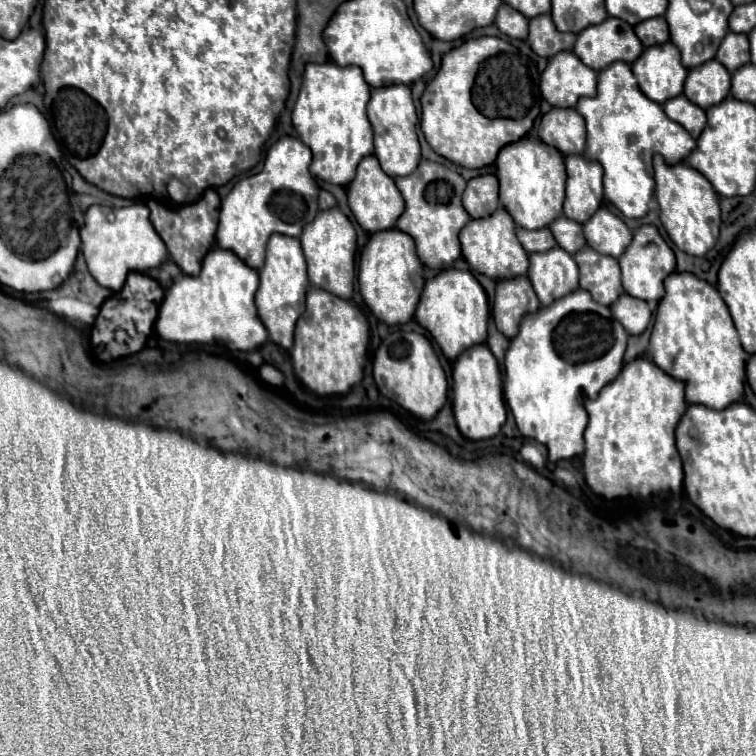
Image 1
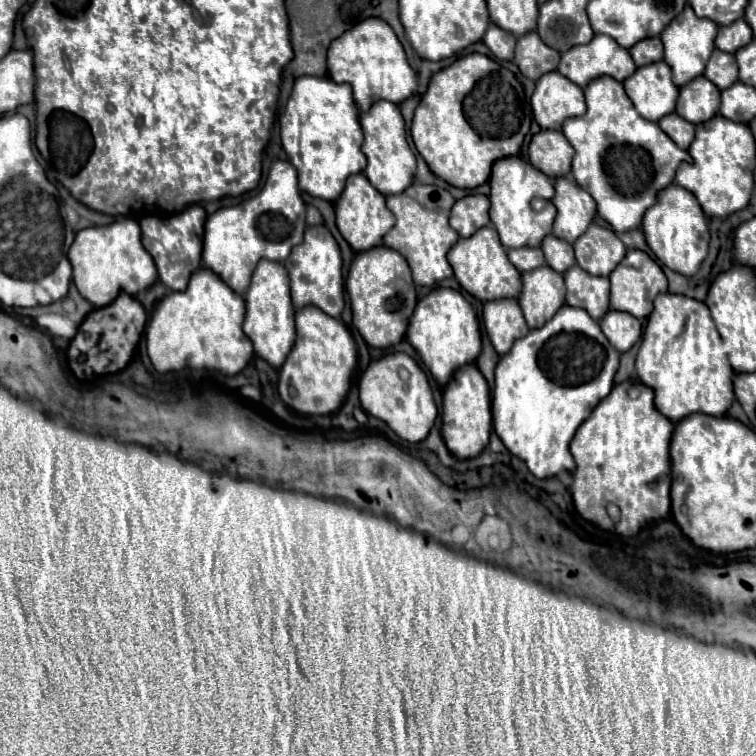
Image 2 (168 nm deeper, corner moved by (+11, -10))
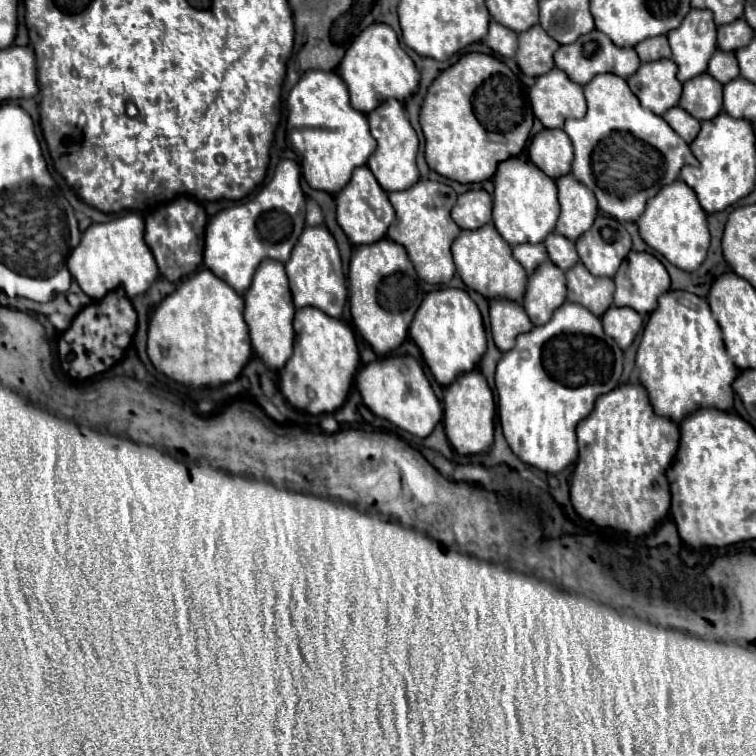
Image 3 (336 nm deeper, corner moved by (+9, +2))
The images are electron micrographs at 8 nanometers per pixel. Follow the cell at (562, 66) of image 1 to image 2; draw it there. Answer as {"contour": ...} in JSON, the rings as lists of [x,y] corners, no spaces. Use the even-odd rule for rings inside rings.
{"contour":[[[548,72],[536,82],[532,114],[542,130],[562,130],[564,120],[586,112],[584,92],[560,72]]]}

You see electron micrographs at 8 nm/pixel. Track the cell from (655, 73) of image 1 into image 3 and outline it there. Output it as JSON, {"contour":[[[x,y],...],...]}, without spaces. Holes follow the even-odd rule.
{"contour":[[[668,58],[644,62],[628,78],[628,86],[644,108],[654,114],[664,114],[668,108],[678,104],[682,94],[682,84],[678,82],[676,72],[676,64]]]}

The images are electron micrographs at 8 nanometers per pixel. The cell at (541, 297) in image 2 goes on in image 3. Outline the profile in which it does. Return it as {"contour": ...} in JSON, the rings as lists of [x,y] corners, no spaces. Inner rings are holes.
{"contour":[[[546,260],[546,264],[540,264],[530,276],[526,294],[522,300],[522,306],[526,308],[530,320],[534,326],[546,324],[554,310],[562,306],[566,300],[566,278],[564,272]]]}

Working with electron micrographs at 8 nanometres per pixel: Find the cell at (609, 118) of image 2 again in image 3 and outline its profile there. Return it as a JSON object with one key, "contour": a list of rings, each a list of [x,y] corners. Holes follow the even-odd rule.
{"contour":[[[598,74],[594,76],[594,80],[584,84],[584,96],[588,102],[584,118],[570,118],[564,124],[564,132],[574,144],[572,174],[576,176],[576,180],[594,190],[600,210],[604,210],[620,222],[636,222],[644,212],[646,200],[654,196],[662,186],[672,184],[678,178],[680,168],[684,164],[696,162],[694,154],[690,152],[690,146],[666,124],[662,116],[650,112],[648,108],[642,108],[640,100],[634,96],[634,92],[630,92],[624,78],[614,74]]]}

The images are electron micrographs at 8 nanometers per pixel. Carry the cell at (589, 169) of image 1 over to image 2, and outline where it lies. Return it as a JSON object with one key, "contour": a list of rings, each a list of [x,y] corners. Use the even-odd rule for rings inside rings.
{"contour":[[[556,178],[554,188],[556,196],[552,202],[558,208],[554,236],[574,244],[574,240],[582,236],[592,222],[596,214],[596,202],[572,178]]]}

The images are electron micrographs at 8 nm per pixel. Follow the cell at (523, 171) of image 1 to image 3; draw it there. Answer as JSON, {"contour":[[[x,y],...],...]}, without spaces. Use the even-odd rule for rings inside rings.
{"contour":[[[518,156],[498,164],[498,170],[492,180],[496,186],[492,222],[500,232],[500,236],[510,246],[516,246],[522,242],[530,242],[530,244],[542,242],[554,230],[554,224],[558,220],[556,182],[550,176],[546,176],[538,166]]]}

